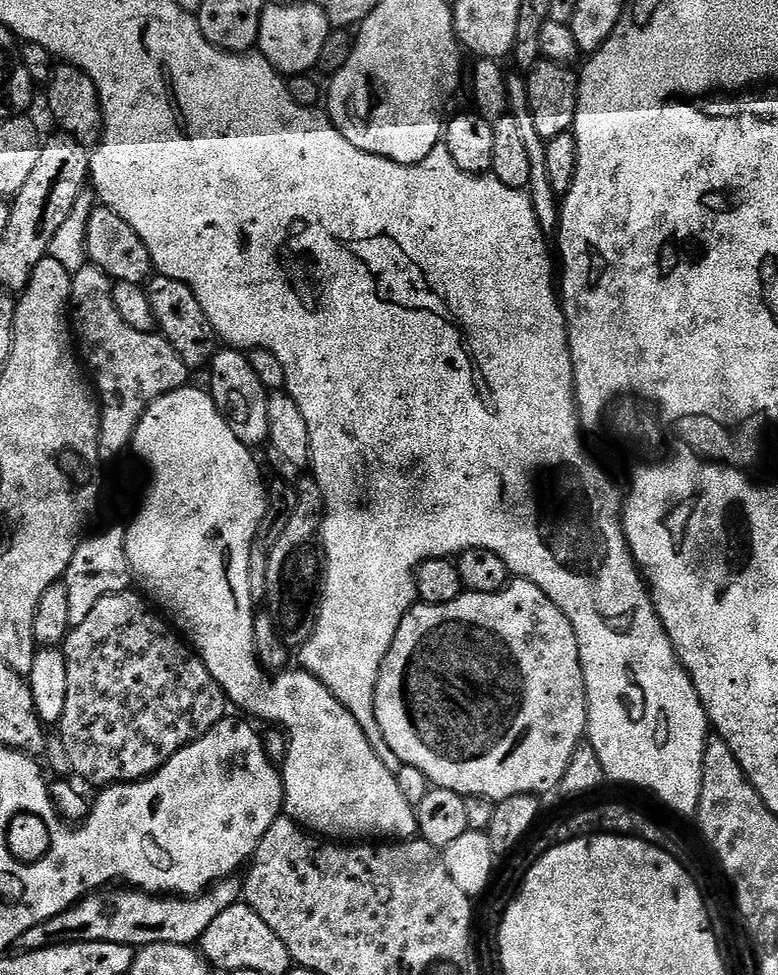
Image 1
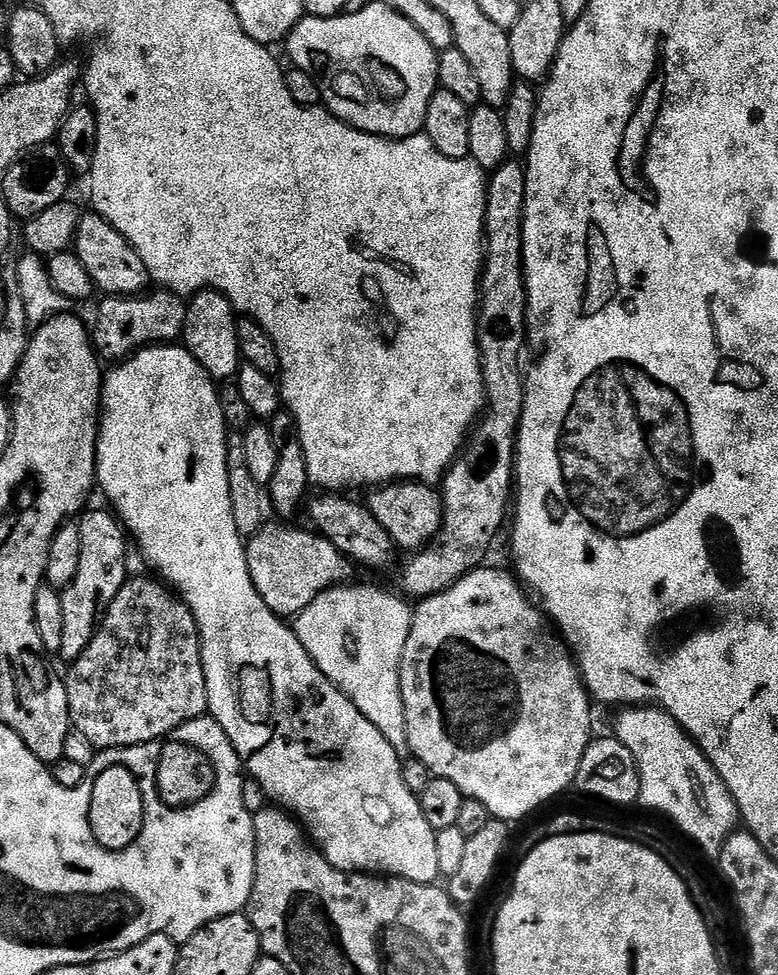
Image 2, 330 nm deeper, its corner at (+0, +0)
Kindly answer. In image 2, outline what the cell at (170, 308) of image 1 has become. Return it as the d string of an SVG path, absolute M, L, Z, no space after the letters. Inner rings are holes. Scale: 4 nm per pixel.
M95 214L81 215L74 251L82 266L86 266L86 274L90 274L97 289L109 297L138 296L149 287L147 284L150 284L150 277L142 258L138 258L134 246L130 246L130 242L126 242L126 238L122 238L122 234L118 234L118 230L114 230L114 226L106 222L106 218Z

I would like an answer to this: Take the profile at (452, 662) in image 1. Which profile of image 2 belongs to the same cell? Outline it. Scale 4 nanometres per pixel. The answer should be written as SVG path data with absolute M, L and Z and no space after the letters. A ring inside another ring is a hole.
M488 567L475 568L473 572L454 582L454 586L450 586L442 594L428 596L415 605L410 638L406 638L406 646L402 650L400 689L406 710L409 753L415 759L421 760L432 771L433 777L454 782L454 786L458 786L464 797L482 802L492 818L513 822L512 820L520 820L531 812L539 810L536 812L539 813L541 809L551 805L571 789L578 774L578 766L582 766L582 754L594 739L592 733L594 704L584 686L584 681L580 679L580 669L576 667L575 659L568 651L568 645L550 627L543 611L530 599L524 585L511 571L508 573L500 568Z

